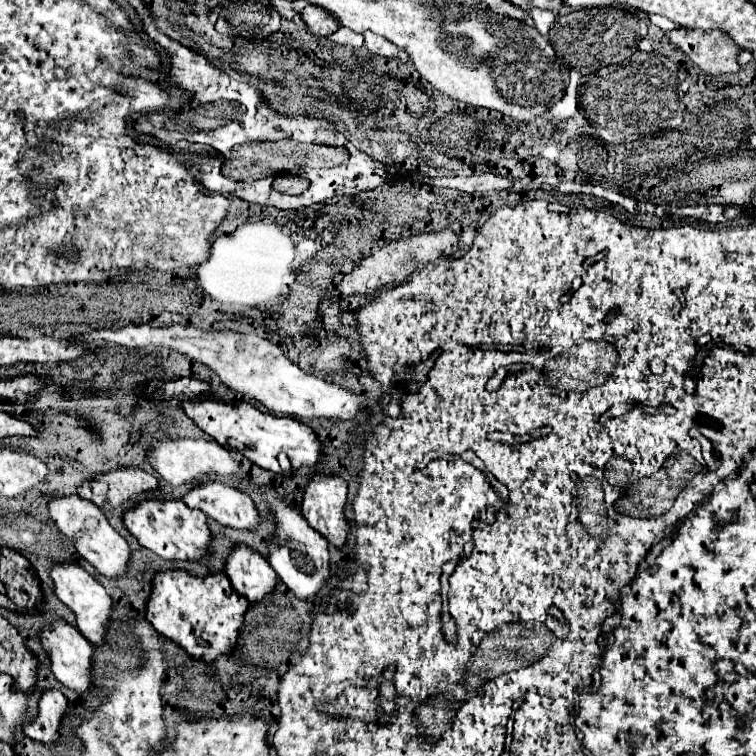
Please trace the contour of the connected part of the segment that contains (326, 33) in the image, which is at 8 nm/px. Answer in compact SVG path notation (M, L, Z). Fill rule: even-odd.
M305 6L305 10L301 10L301 20L305 22L307 32L317 38L329 38L339 28L339 24L317 6Z

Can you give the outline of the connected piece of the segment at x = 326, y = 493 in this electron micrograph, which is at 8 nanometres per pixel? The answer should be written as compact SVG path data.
M315 472L303 488L303 518L313 526L313 530L323 534L337 548L345 546L347 532L351 528L343 512L345 498L347 482L341 476L327 476Z

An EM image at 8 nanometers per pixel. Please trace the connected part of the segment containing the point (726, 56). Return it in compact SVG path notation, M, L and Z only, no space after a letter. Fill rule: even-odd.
M679 28L667 32L667 38L681 48L707 76L737 74L741 70L737 62L739 46L735 46L727 34L719 34L719 30Z

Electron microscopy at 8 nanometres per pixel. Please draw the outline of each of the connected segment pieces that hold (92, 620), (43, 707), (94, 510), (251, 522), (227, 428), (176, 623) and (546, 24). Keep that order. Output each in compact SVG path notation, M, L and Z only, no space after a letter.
M63 562L63 564L55 564L49 570L49 576L53 580L53 590L55 596L69 608L75 612L77 616L77 628L79 632L93 644L101 646L103 644L103 634L105 634L105 626L103 622L109 622L111 616L111 598L105 592L105 588L93 578L89 576L77 562Z
M53 688L43 690L41 700L39 700L39 714L31 724L23 728L23 732L29 738L41 740L41 742L59 740L57 728L65 710L67 710L67 698L59 690L53 690Z
M77 494L71 496L63 496L63 498L53 498L49 502L49 516L55 524L55 528L73 542L77 554L81 558L85 558L89 564L93 564L103 576L107 578L115 578L119 574L123 574L127 570L127 562L131 558L129 546L127 542L109 526L107 518L103 516L103 512L93 504L87 502L83 498L79 498Z
M201 482L181 498L189 508L201 510L207 518L237 530L253 530L259 524L259 512L253 500L221 482Z
M185 400L181 402L181 408L185 416L191 418L215 442L219 442L227 450L235 450L243 454L247 460L251 460L253 464L269 472L283 474L277 462L279 452L287 454L293 468L315 466L317 458L321 456L321 444L309 426L289 416L273 416L269 412L261 412L249 402L227 404L227 402L217 402L217 400Z
M163 570L151 580L145 618L159 634L179 642L189 656L211 662L233 650L247 604L249 602L231 588L231 582L223 572L197 578L185 570Z
M533 10L533 14L531 14L531 20L533 20L535 28L537 28L543 36L549 34L555 18L557 18L557 16L555 16L553 12L549 12L549 10Z

